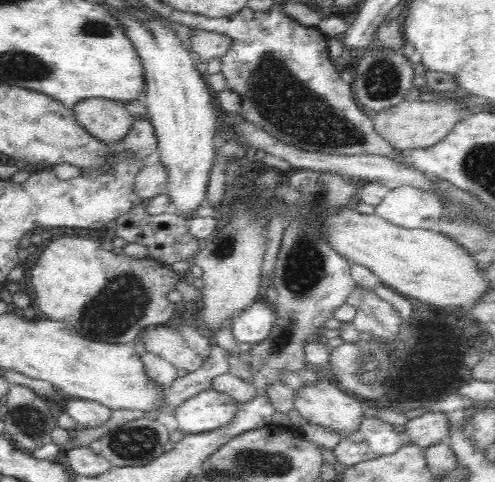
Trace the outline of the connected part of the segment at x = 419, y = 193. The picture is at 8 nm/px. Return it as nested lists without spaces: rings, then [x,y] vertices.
[[[410,184],[392,188],[374,208],[380,218],[402,228],[434,228],[443,214],[442,204],[431,192]]]

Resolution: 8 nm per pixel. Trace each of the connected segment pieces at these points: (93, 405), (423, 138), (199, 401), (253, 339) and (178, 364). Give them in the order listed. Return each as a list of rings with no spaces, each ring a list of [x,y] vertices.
[[[75,399],[67,406],[67,413],[74,419],[79,430],[96,430],[108,424],[112,412],[112,409],[102,404],[81,399]]]
[[[403,99],[396,106],[384,108],[384,110],[372,114],[371,119],[374,130],[396,150],[411,151],[428,148],[436,142],[440,142],[464,113],[466,113],[466,107],[459,99],[448,100],[444,103]]]
[[[214,390],[200,392],[173,413],[176,430],[195,435],[221,428],[234,419],[238,408],[239,404],[223,393]]]
[[[260,296],[232,320],[232,334],[237,343],[256,345],[268,336],[274,320],[273,305],[268,301],[269,297],[271,296]]]
[[[166,324],[147,329],[140,339],[145,352],[156,355],[174,365],[176,370],[194,372],[202,366],[202,359],[186,344],[178,328]]]

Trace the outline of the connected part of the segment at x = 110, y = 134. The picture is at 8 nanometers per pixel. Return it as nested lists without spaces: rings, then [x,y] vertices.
[[[89,98],[80,100],[80,102],[74,104],[71,109],[74,111],[76,120],[78,120],[92,136],[104,142],[121,141],[132,124],[132,115],[126,111],[125,103],[116,100]]]

